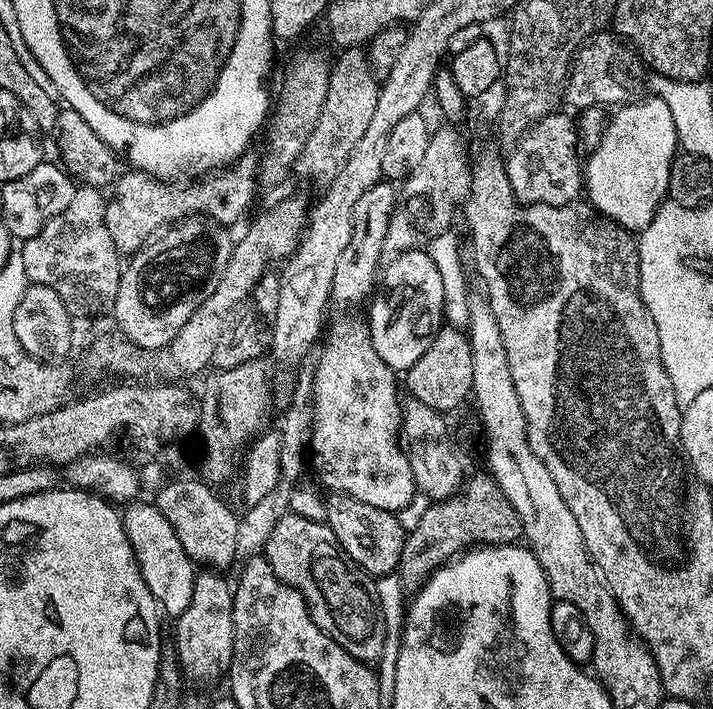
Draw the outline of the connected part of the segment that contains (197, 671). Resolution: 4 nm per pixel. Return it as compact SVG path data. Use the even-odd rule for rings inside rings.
M200 570L194 582L194 598L190 606L175 617L176 641L174 647L180 662L181 673L196 684L208 684L225 675L232 664L234 646L234 626L232 625L233 585L228 584L227 575L216 570Z

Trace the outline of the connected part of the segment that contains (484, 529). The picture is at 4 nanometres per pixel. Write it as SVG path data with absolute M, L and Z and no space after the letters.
M469 475L460 486L460 491L455 492L450 498L437 500L429 503L426 514L418 518L418 526L414 526L405 535L402 554L400 555L400 566L398 573L405 589L419 590L427 582L429 576L436 572L442 565L447 564L449 560L455 560L465 550L473 546L491 546L493 544L514 544L524 535L524 527L506 494L492 479L491 475L484 476Z

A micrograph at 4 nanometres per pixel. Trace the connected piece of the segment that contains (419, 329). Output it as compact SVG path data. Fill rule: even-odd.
M416 251L401 252L393 259L396 261L385 276L383 273L382 283L370 300L372 309L366 315L374 350L378 350L380 357L398 374L407 373L408 368L426 354L444 320L444 295L438 266L430 262L427 251Z

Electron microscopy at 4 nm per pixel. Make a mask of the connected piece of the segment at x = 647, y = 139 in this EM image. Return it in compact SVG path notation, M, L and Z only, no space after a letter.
M649 94L645 100L633 99L617 107L604 125L604 133L596 148L591 149L589 160L583 169L587 203L597 212L609 216L615 224L622 225L627 232L639 234L650 222L654 222L656 211L665 203L670 186L672 162L678 155L678 143L674 130L674 117L670 115L670 106L662 98Z

